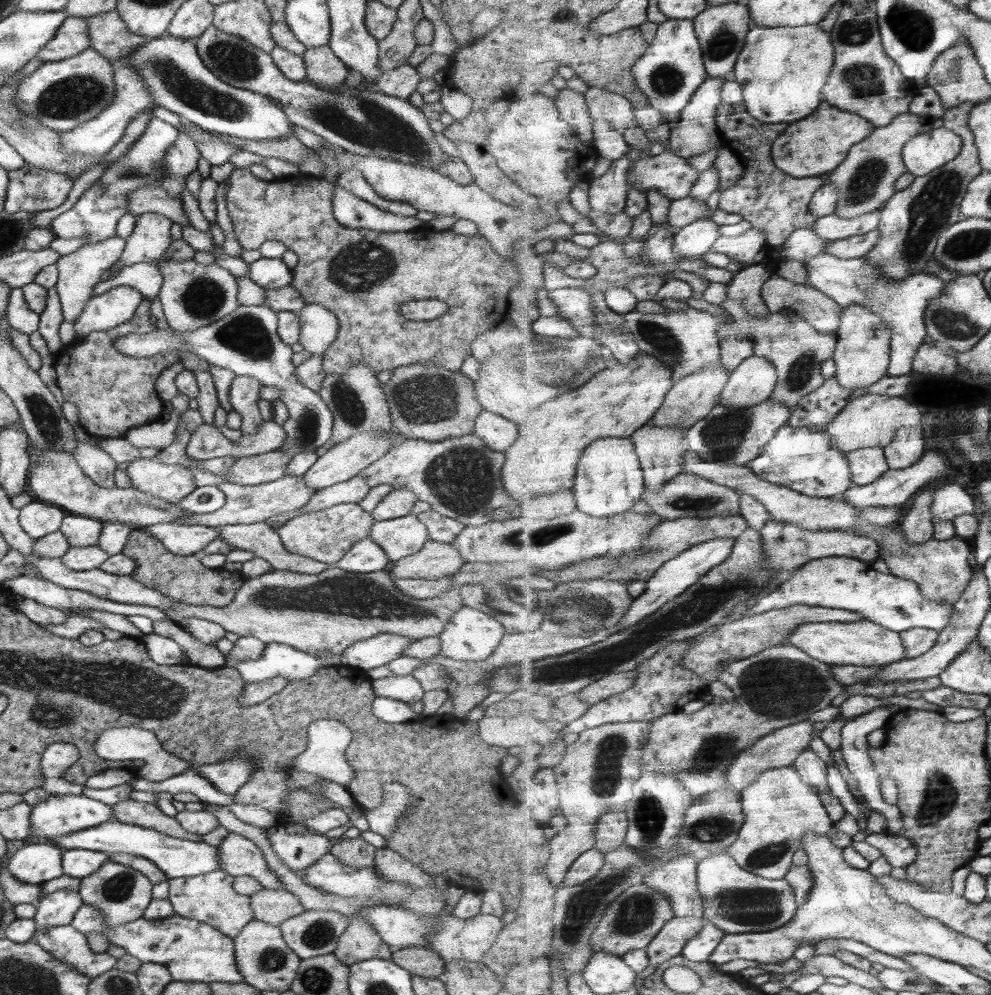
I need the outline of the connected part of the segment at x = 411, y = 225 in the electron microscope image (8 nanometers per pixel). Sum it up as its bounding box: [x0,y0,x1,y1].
[330,180,423,232]

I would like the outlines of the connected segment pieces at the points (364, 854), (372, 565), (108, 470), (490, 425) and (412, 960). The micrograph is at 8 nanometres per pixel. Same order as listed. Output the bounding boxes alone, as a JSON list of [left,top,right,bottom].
[[331,832,377,869],[334,536,389,573],[73,440,117,488],[474,410,518,452],[390,947,445,979]]

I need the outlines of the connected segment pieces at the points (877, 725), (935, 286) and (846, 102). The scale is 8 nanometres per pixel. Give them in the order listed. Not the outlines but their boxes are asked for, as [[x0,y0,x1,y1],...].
[[841,707,906,835],[806,253,947,376],[824,6,919,128]]

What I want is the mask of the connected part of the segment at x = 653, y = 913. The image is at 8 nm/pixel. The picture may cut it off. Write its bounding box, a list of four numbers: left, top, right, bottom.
[592,884,676,958]

